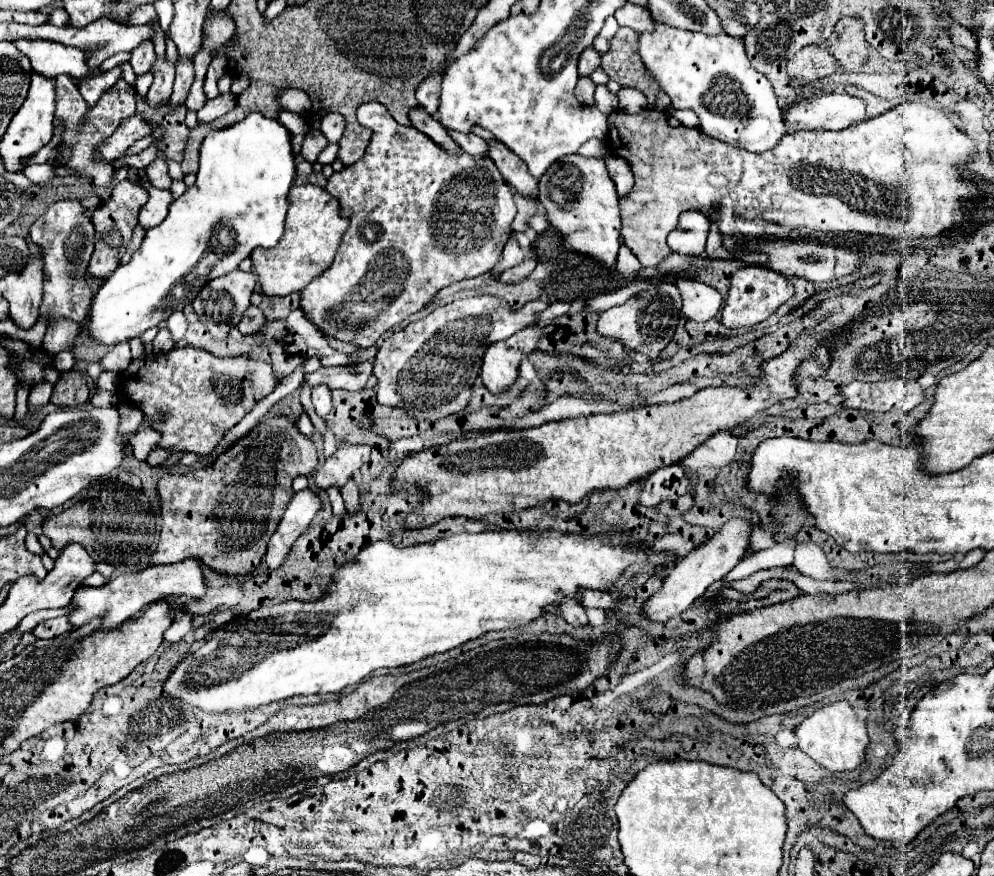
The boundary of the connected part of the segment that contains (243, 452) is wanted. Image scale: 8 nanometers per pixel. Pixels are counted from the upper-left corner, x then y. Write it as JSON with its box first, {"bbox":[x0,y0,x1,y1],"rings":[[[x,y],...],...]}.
{"bbox":[150,416,318,576],"rings":[[[266,416],[258,426],[254,426],[244,438],[236,440],[224,456],[208,468],[190,470],[186,474],[162,474],[158,480],[158,492],[162,496],[162,532],[156,552],[150,558],[150,564],[168,564],[168,562],[182,562],[188,556],[200,558],[206,566],[232,574],[232,576],[246,576],[264,558],[266,544],[270,534],[276,530],[280,516],[284,514],[288,500],[292,498],[292,480],[298,474],[312,474],[316,470],[318,456],[312,440],[300,434],[294,420],[288,416]]]}

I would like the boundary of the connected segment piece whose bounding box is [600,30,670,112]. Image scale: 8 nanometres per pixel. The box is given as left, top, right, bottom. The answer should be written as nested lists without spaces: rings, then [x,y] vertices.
[[[618,30],[610,40],[610,48],[606,54],[600,54],[602,68],[610,76],[610,80],[620,86],[638,88],[648,98],[648,106],[656,110],[666,110],[670,106],[668,96],[660,92],[658,84],[644,72],[644,64],[636,52],[638,48],[638,32],[634,30]]]

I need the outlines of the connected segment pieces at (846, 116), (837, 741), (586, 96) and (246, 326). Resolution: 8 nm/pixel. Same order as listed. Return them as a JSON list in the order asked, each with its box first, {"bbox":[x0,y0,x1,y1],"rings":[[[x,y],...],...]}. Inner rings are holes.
[{"bbox":[784,94,866,130],"rings":[[[848,94],[804,98],[784,112],[784,122],[796,122],[800,130],[844,130],[858,120],[866,120],[864,100]]]},{"bbox":[796,700,868,772],"rings":[[[838,700],[834,704],[826,704],[818,708],[812,716],[804,718],[796,726],[796,736],[798,736],[798,748],[806,752],[812,760],[828,768],[830,772],[844,772],[844,770],[854,770],[862,758],[864,758],[864,748],[868,744],[868,734],[866,734],[866,724],[858,720],[854,714],[854,708],[850,706],[848,700]]]},{"bbox":[575,76,595,105],"rings":[[[580,76],[575,88],[576,99],[583,104],[593,105],[595,87],[590,77]]]},{"bbox":[236,306,266,334],"rings":[[[248,306],[248,310],[244,312],[244,316],[236,328],[242,334],[252,334],[252,332],[258,332],[264,326],[264,322],[266,322],[266,318],[264,318],[262,310],[258,310],[256,306]]]}]

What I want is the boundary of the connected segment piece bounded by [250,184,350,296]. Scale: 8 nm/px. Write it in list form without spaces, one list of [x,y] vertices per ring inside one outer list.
[[[294,186],[290,198],[292,204],[288,208],[286,230],[280,238],[280,244],[268,250],[256,248],[250,254],[260,288],[266,296],[286,296],[292,292],[300,292],[304,286],[308,286],[312,278],[318,276],[334,260],[340,240],[350,226],[350,220],[340,212],[340,202],[320,186]]]

